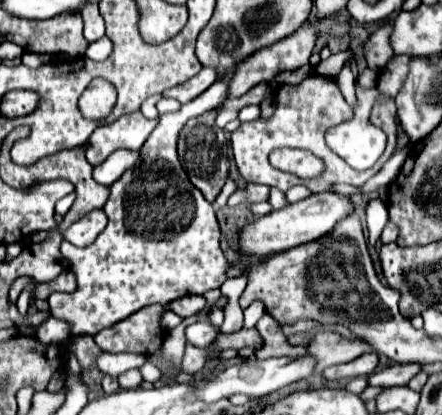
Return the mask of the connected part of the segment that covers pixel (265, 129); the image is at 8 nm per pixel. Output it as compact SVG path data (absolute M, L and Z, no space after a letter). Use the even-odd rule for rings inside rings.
M313 73L311 77L303 79L299 85L281 85L277 91L277 109L269 119L255 119L251 123L241 123L239 129L235 129L231 133L237 169L247 183L263 183L269 187L279 187L283 193L299 183L307 183L313 193L319 193L319 187L323 187L323 185L329 187L331 183L349 183L349 185L361 187L365 181L369 181L373 175L379 173L383 163L393 155L393 151L397 147L395 109L389 109L389 111L391 111L391 115L381 115L381 129L387 135L385 153L375 163L375 167L371 167L367 171L357 171L357 169L349 167L347 163L343 163L343 159L339 155L331 153L331 149L325 143L325 133L329 127L353 117L353 111L349 109L349 105L345 103L345 99L341 95L337 77L323 77L323 75ZM279 147L297 147L297 149L307 149L307 151L315 153L317 157L321 157L327 163L327 173L323 173L319 181L303 181L303 179L297 179L295 175L275 169L269 163L269 155L273 149L279 149Z

